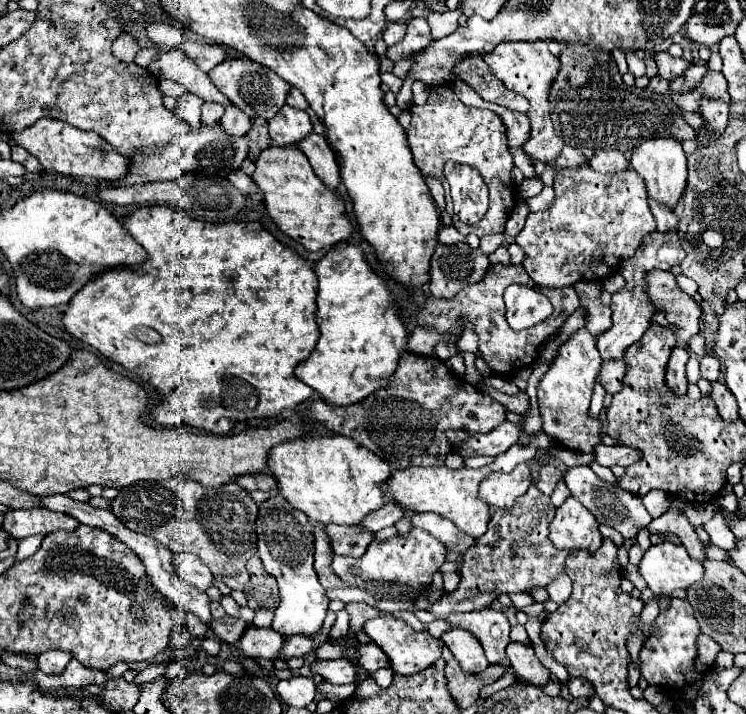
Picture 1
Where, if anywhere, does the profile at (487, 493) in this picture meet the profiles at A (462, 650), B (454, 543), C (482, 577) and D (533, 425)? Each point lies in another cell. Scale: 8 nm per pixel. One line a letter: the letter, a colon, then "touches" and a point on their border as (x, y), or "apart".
A: apart
B: apart
C: touches (514, 502)
D: apart

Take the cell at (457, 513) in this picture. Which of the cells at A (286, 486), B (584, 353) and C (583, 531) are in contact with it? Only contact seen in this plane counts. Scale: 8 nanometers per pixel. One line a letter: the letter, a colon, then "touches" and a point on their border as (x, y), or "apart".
A: touches (381, 488)
B: touches (548, 436)
C: apart

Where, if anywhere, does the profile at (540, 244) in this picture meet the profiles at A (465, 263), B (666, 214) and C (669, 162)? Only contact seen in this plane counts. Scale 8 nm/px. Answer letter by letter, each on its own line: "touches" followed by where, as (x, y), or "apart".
A: apart
B: touches (651, 213)
C: touches (642, 180)

